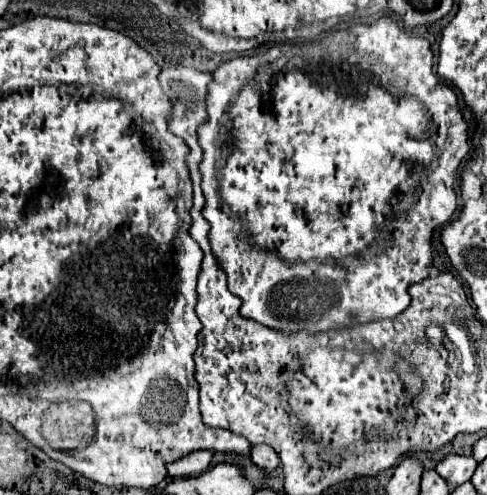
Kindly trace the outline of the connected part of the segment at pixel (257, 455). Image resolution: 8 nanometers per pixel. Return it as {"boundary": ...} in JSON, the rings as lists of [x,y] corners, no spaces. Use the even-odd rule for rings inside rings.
{"boundary":[[[251,445],[251,461],[259,467],[265,467],[267,471],[273,471],[279,465],[279,457],[275,455],[273,447],[267,445]]]}

